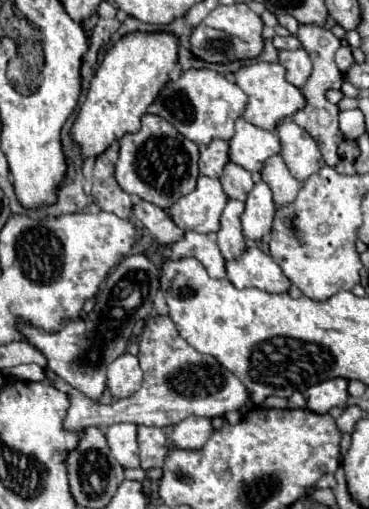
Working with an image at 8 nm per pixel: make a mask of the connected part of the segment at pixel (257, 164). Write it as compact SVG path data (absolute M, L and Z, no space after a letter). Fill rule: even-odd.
M238 117L236 133L228 141L230 145L230 161L248 169L250 173L262 171L264 161L270 155L280 153L280 139L274 131L260 129L246 119Z

